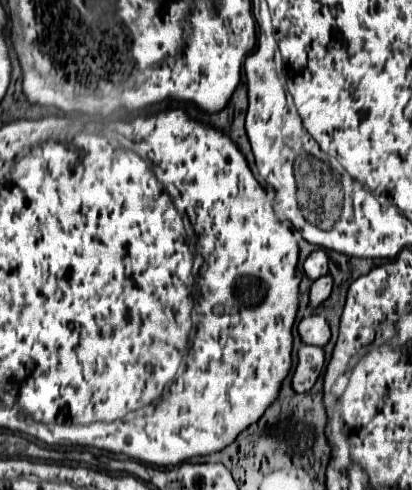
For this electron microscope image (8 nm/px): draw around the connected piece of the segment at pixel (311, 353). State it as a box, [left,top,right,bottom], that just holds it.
[292,344,324,392]

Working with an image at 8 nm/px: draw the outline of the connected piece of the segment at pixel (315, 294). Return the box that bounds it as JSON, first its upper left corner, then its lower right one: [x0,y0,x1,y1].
[310,276,332,308]

